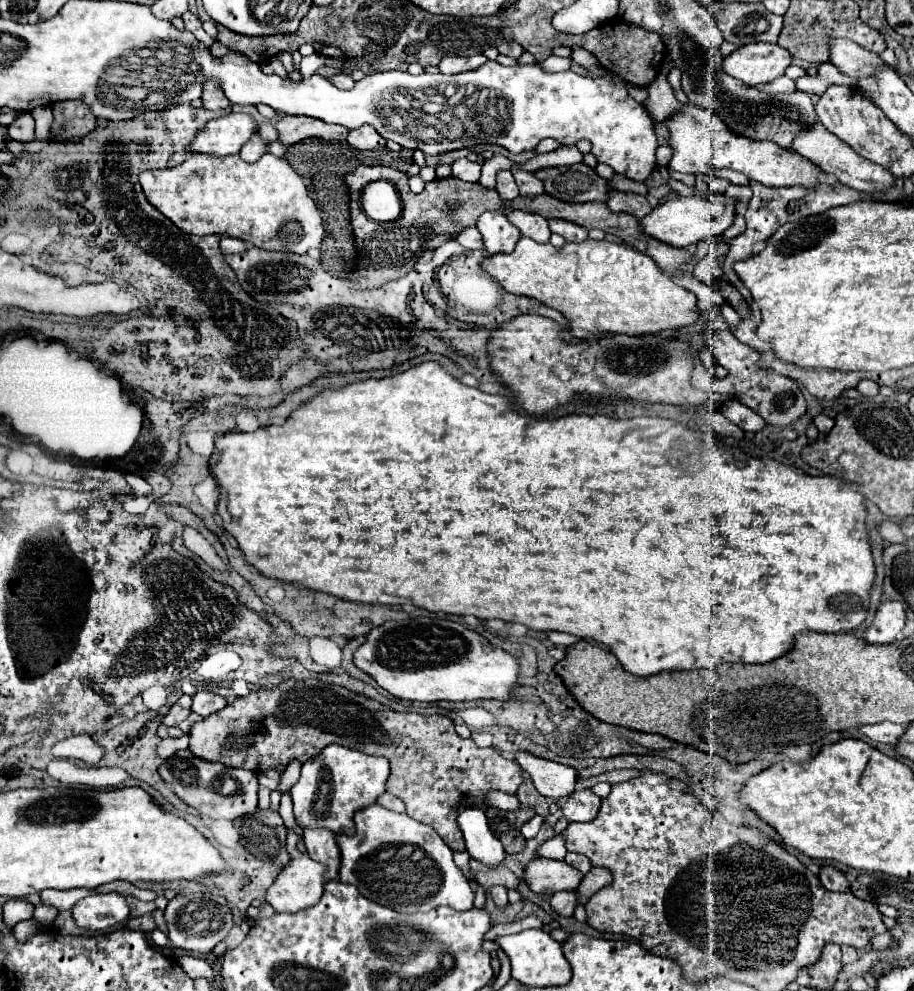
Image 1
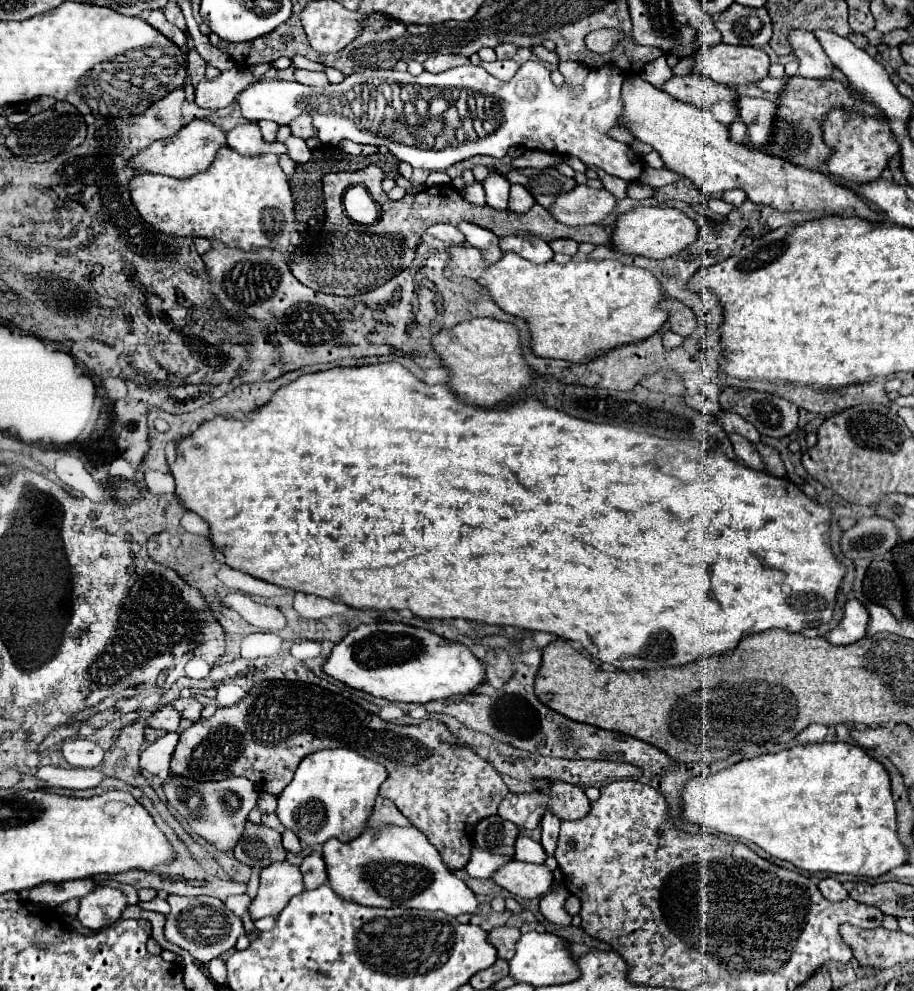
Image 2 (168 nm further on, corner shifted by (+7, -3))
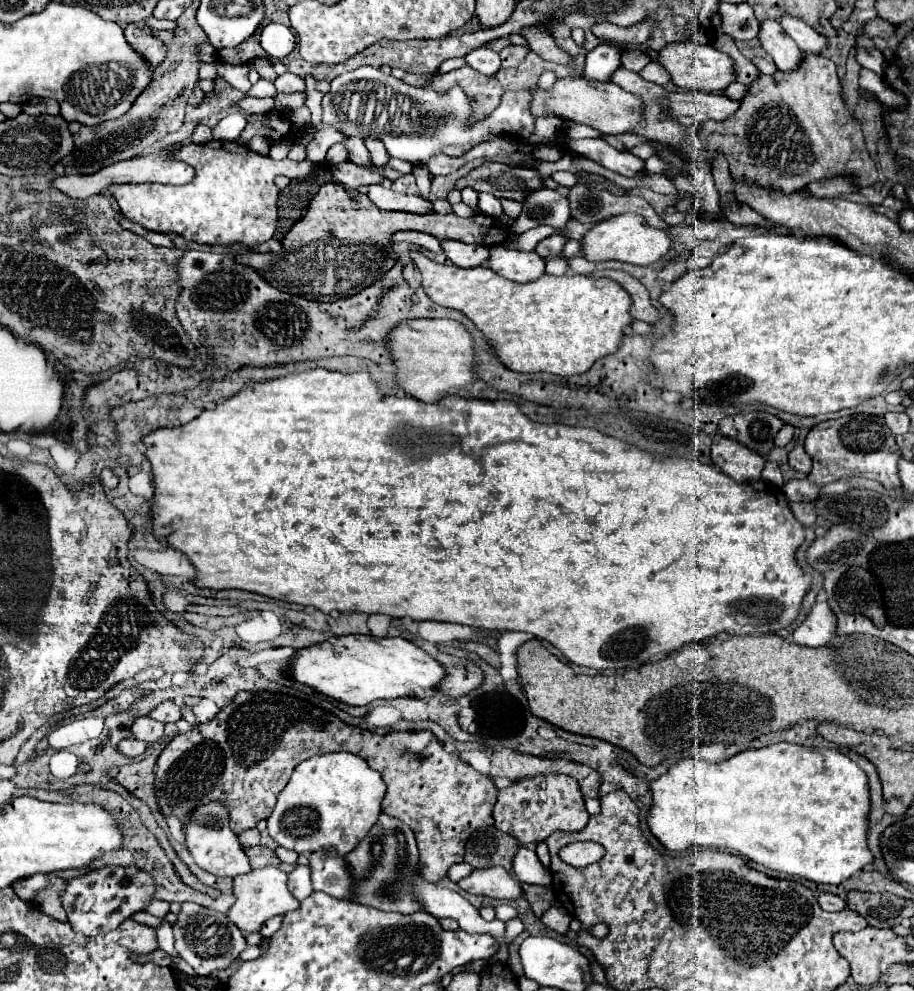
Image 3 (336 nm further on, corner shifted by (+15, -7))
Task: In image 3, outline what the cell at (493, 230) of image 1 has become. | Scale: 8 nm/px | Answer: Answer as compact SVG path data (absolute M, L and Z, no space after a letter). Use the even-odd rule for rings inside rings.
M446 239L442 241L442 249L448 259L458 267L478 267L490 259L490 249L484 245L468 245L462 241Z

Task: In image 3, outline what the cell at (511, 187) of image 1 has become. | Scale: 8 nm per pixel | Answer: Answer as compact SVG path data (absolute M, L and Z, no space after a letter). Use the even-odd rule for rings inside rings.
M480 193L480 197L478 197L478 207L480 207L480 211L486 213L486 215L494 215L494 217L500 217L500 215L502 215L500 199L498 199L498 197L492 197L490 193Z

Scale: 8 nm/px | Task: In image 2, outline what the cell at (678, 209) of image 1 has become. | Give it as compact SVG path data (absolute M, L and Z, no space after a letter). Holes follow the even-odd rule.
M638 207L622 213L612 231L612 245L618 253L640 255L648 259L666 259L692 245L698 237L698 225L678 209L670 207Z

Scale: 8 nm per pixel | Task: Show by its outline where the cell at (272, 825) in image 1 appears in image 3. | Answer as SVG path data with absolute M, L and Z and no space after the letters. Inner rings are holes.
M264 845L246 847L244 851L246 851L248 859L250 859L252 869L260 869L260 867L268 867L268 865L272 865L272 867L278 867L278 865L280 865L280 859L276 857L276 853L270 851L270 849L264 847Z

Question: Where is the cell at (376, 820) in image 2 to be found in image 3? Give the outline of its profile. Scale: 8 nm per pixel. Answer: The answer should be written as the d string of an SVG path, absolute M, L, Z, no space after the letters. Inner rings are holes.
M380 813L378 823L356 845L356 849L346 855L346 863L352 867L358 879L356 903L398 913L416 913L422 909L420 903L412 899L412 885L408 879L410 873L418 869L418 849L414 831L406 823Z

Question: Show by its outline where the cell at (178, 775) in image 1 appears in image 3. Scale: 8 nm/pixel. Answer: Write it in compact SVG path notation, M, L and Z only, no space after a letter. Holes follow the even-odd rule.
M204 803L200 809L192 811L188 815L188 821L182 827L184 837L186 837L186 847L194 861L210 871L212 875L220 877L236 877L242 873L248 873L252 867L248 863L248 857L236 837L236 833L230 829L230 815L228 815L228 805L226 803Z

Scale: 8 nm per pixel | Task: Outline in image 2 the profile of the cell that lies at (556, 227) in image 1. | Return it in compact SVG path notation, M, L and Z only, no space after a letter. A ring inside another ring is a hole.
M554 239L550 243L554 253L566 253L566 255L576 255L578 253L578 243L572 239Z

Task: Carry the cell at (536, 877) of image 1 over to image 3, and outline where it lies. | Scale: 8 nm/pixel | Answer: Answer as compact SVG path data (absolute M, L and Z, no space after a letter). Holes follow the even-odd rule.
M504 867L474 869L472 875L462 879L458 885L468 893L486 895L494 899L518 899L524 895L516 875L506 871Z

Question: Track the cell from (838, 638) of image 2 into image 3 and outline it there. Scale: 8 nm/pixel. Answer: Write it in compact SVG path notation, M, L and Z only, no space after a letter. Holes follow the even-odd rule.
M816 603L812 607L812 613L806 617L806 621L794 631L792 639L798 645L806 645L806 647L824 647L828 645L828 641L836 635L836 627L838 627L838 619L836 615L830 611L828 603Z

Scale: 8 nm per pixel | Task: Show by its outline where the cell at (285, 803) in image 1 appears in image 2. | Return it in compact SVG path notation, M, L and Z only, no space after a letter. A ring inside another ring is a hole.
M284 831L282 843L284 843L284 849L290 851L290 853L300 853L300 851L302 851L302 845L300 845L298 837L296 837L292 831Z

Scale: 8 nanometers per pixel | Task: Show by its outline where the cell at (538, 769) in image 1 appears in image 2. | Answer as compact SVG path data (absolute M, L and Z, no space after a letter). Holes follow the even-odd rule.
M550 813L542 819L542 847L546 853L552 857L556 851L556 841L558 841L558 829L560 829L560 819L554 819Z

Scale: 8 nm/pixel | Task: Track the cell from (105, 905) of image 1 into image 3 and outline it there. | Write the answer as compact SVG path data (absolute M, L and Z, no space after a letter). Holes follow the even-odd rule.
M104 867L82 877L70 879L68 887L62 895L62 905L68 913L68 923L72 931L82 933L86 937L104 935L114 931L122 921L126 921L132 913L142 911L144 905L152 899L154 879L138 867Z

